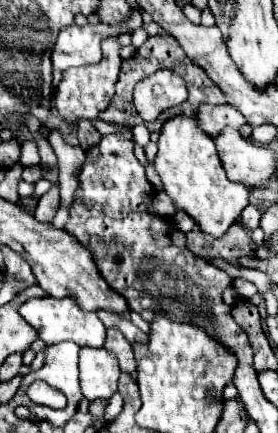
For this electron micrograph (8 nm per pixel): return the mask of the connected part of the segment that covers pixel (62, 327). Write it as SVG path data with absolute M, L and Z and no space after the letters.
M32 298L20 306L20 314L26 318L28 324L32 324L40 340L46 344L58 344L64 340L72 340L78 346L90 346L90 348L102 348L106 340L106 328L100 322L100 318L94 312L82 312L78 304L72 298Z

